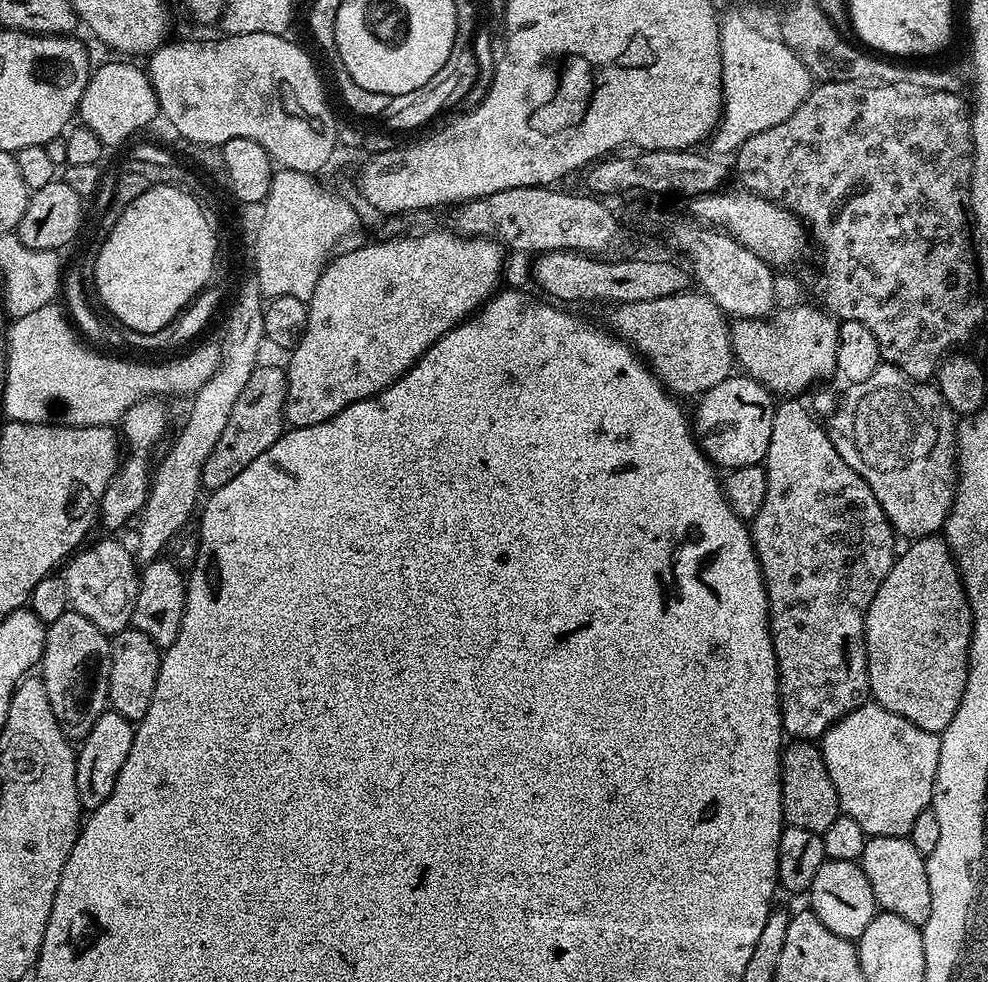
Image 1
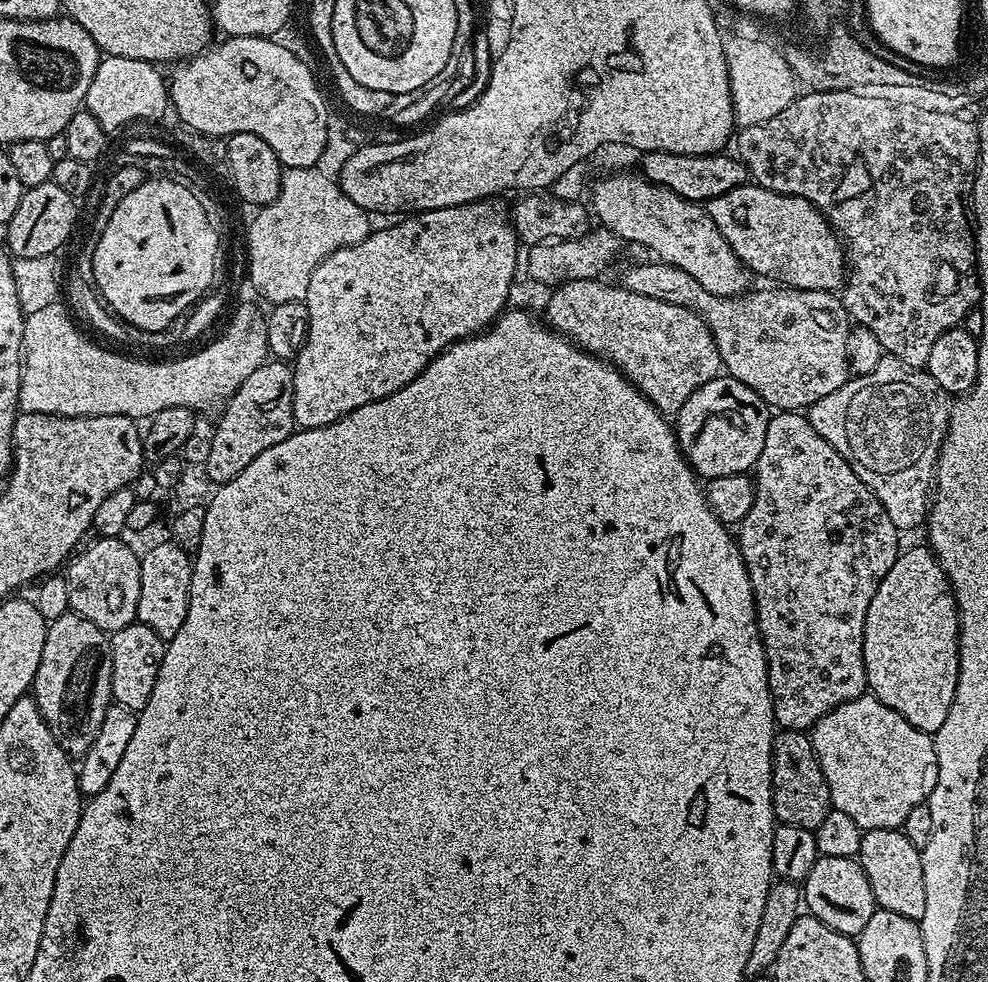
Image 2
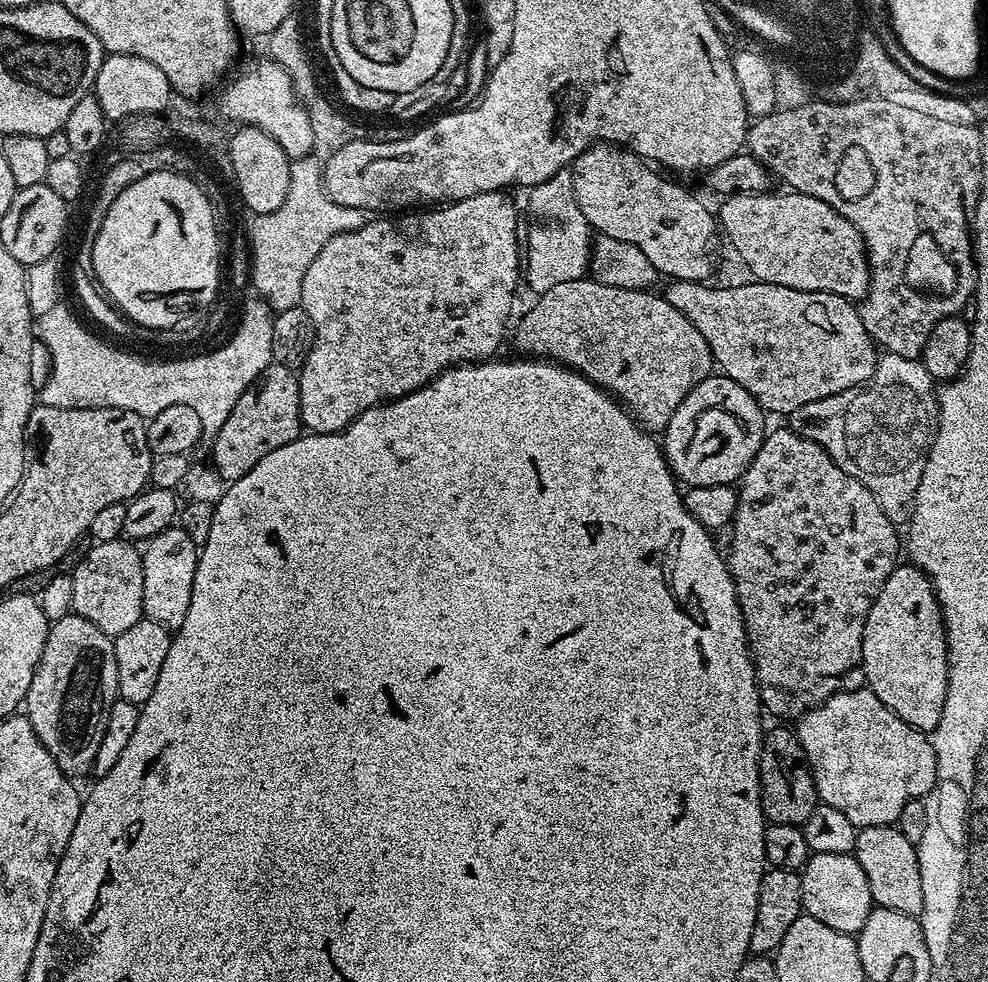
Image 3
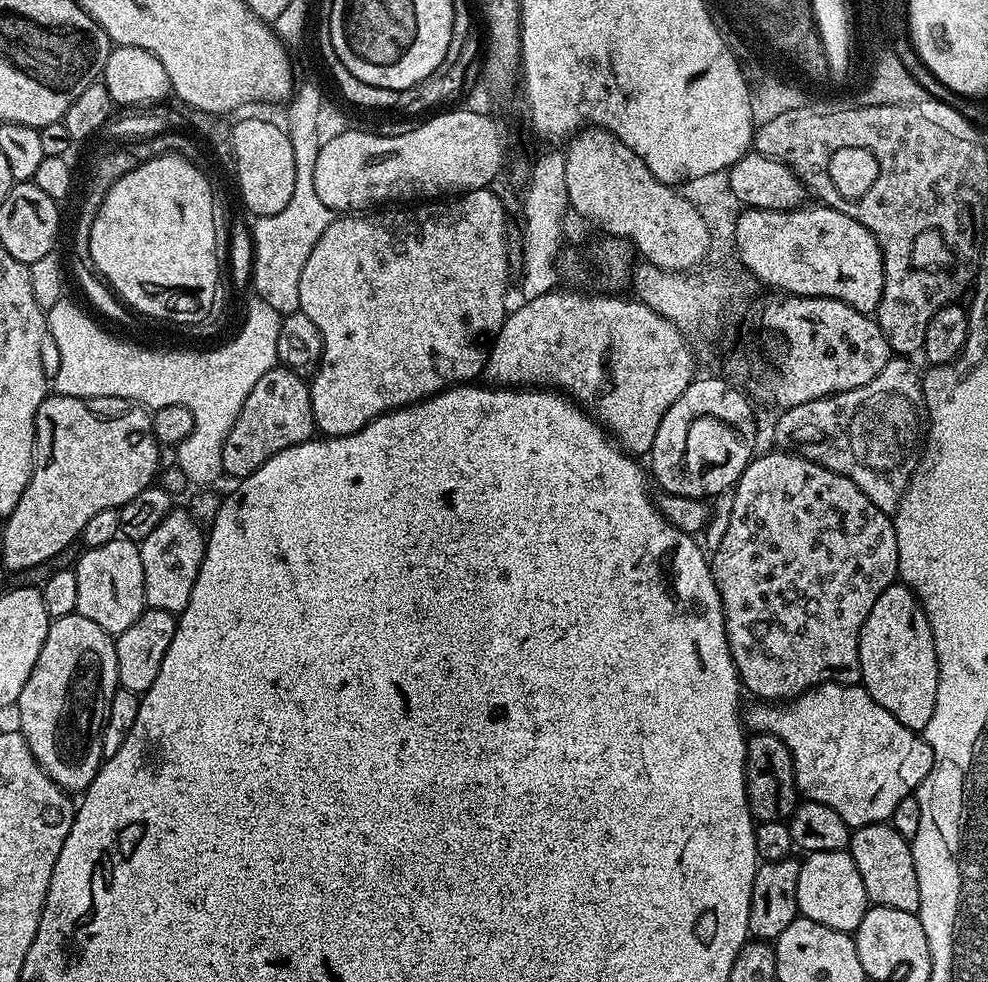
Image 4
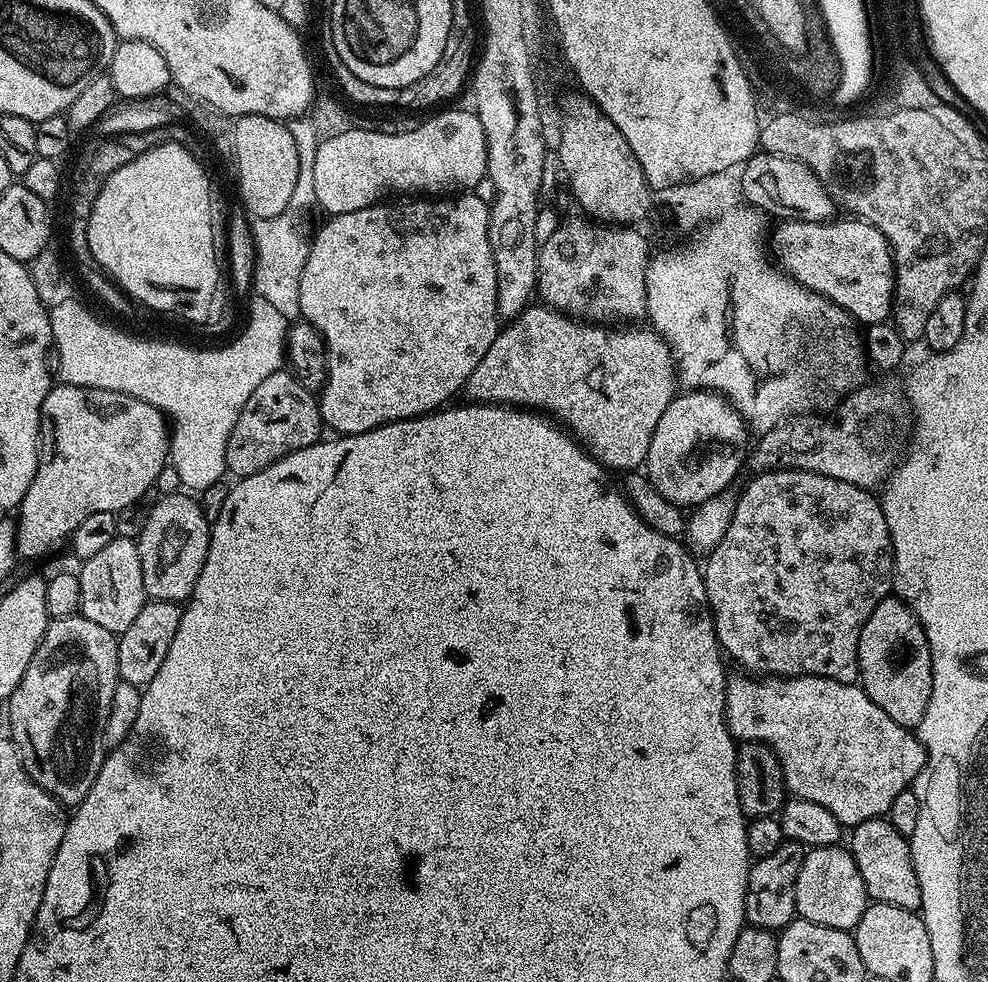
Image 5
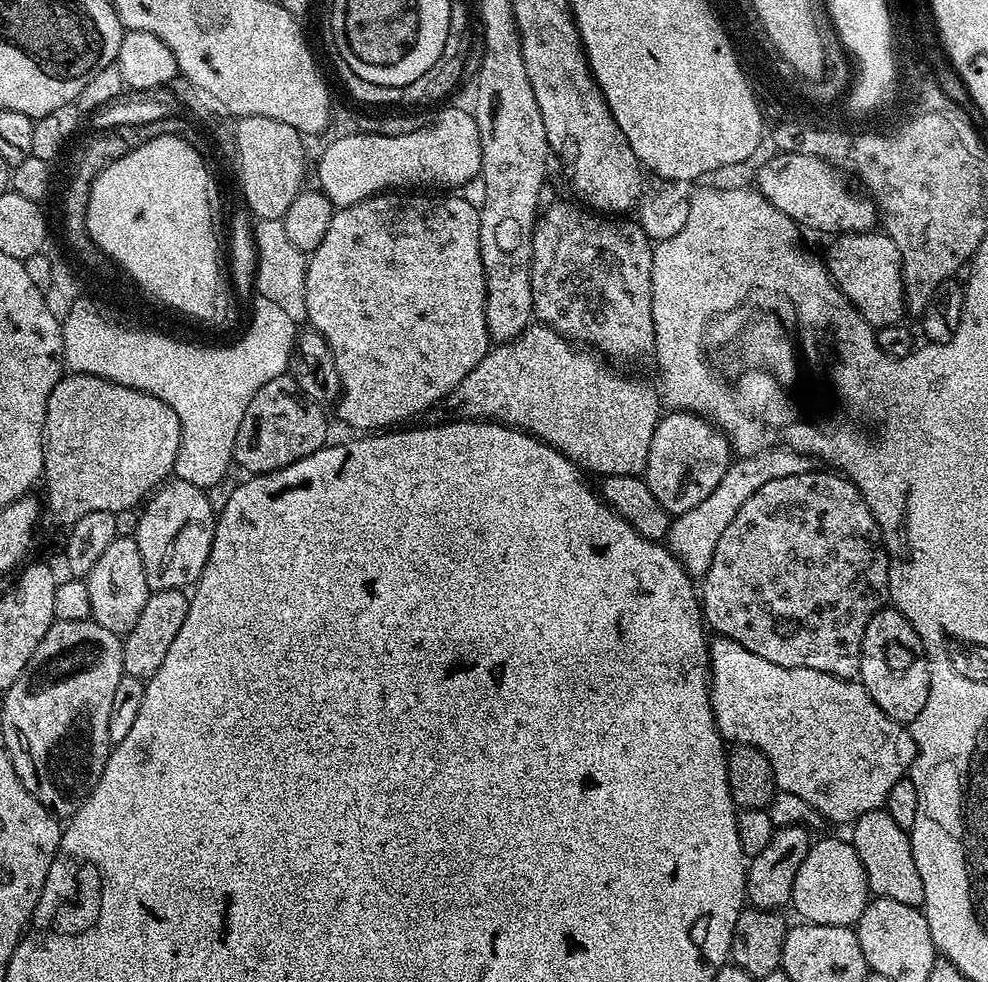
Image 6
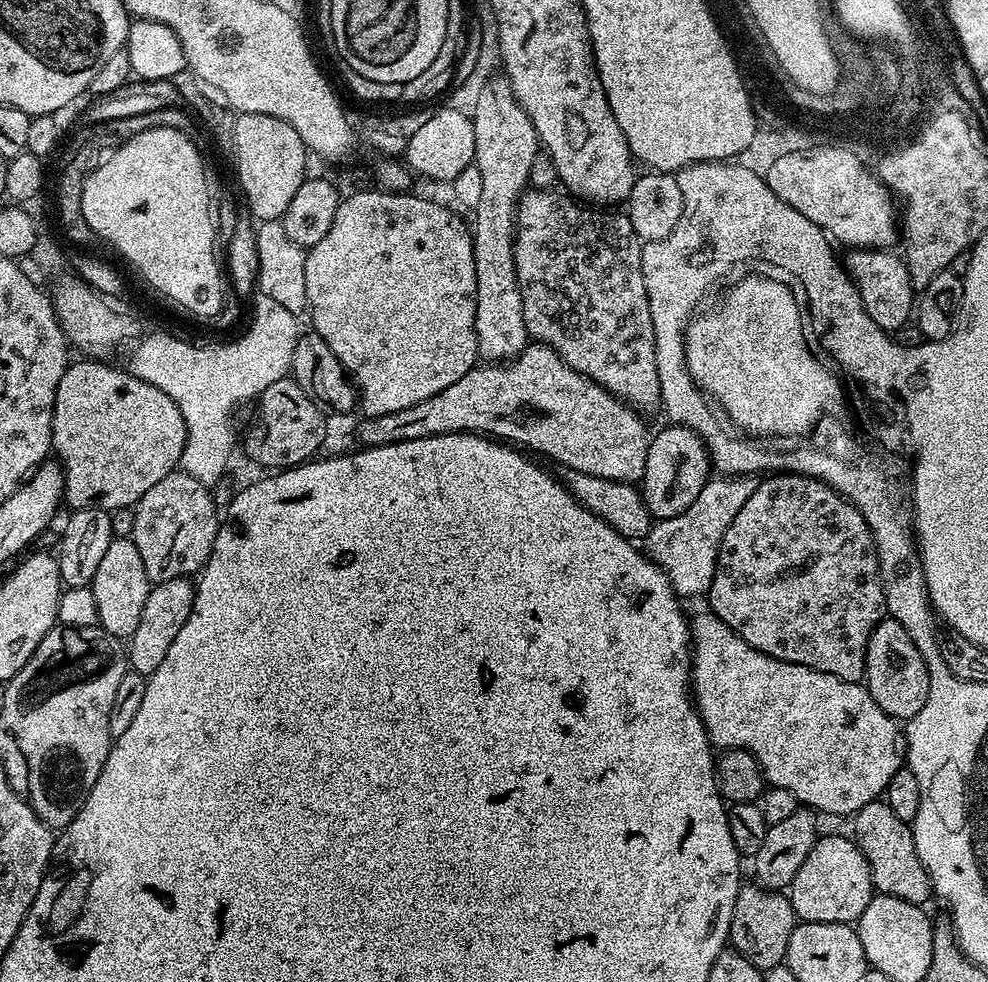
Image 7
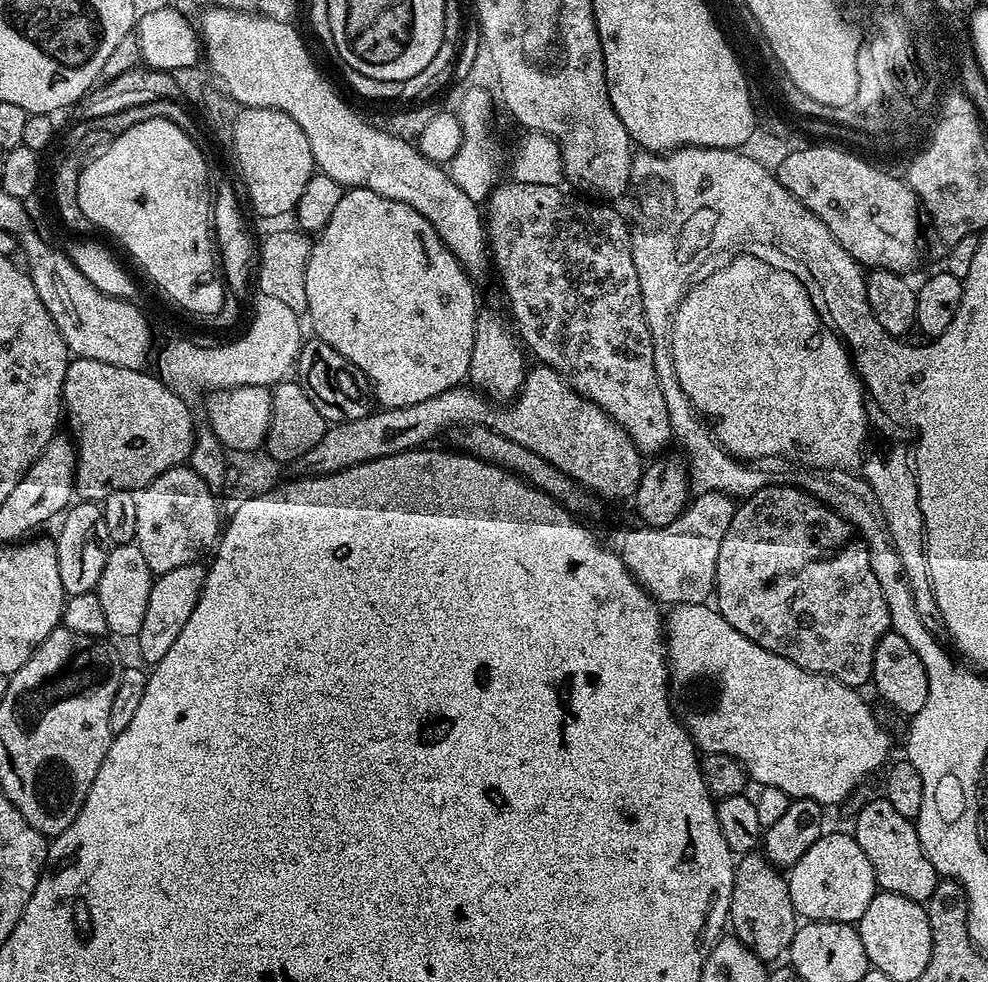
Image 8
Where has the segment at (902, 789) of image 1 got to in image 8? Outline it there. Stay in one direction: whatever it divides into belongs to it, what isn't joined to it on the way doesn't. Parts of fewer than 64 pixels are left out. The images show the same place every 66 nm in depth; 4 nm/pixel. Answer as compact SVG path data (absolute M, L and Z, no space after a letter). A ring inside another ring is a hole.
M707 603L678 604L669 612L672 613L669 616L667 613L666 616L666 659L668 662L668 691L672 701L672 710L676 713L677 720L692 736L692 741L695 742L701 753L717 752L732 756L744 766L745 772L755 783L757 780L757 785L765 788L777 788L788 797L797 800L817 800L819 804L825 806L842 803L855 790L856 784L862 783L867 776L874 775L876 771L879 773L889 763L888 732L876 721L871 706L860 697L861 693L857 689L846 686L842 681L836 680L832 676L802 670L802 666L794 666L794 662L790 662L770 650L762 650L762 646L758 646L750 638L738 634L738 630L734 630L734 626L730 626L730 622L726 622L726 618L722 618L722 614Z

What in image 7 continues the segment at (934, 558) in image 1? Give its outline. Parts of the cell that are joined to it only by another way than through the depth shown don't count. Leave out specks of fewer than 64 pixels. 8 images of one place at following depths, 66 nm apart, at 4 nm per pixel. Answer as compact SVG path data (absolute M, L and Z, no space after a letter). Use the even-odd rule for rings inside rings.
M882 619L870 634L863 683L880 709L897 722L912 720L914 714L926 706L926 698L930 694L930 674L918 646L914 646L914 638L906 634L906 626L902 626L902 622Z

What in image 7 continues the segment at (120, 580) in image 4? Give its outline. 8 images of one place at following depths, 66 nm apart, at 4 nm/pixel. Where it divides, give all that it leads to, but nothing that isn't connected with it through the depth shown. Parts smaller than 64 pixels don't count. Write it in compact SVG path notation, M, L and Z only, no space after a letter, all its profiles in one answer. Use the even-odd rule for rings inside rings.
M113 538L90 587L94 602L98 605L99 627L105 628L121 642L127 641L134 634L134 630L138 630L138 621L142 619L142 606L146 606L150 587L146 566L142 566L142 554L138 554L138 546L134 546L131 538Z

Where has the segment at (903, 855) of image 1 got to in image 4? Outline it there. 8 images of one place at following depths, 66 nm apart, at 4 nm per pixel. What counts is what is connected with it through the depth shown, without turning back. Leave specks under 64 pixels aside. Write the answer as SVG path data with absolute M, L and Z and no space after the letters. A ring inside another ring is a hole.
M891 823L867 824L855 829L847 851L854 858L854 866L858 866L858 874L862 874L862 886L866 886L866 894L873 905L919 913L918 874L914 870L912 846L905 836L892 828Z

